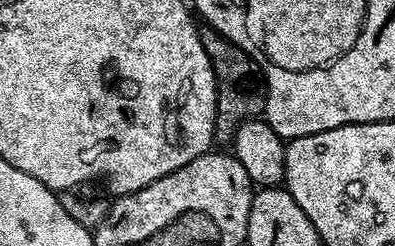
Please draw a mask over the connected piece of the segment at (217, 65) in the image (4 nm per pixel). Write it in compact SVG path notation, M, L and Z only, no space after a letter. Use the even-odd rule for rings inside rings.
M209 27L199 28L198 34L204 43L204 51L212 63L212 71L218 78L218 118L214 120L214 140L219 146L226 147L234 140L234 133L245 121L261 118L266 111L266 86L242 85L253 73L256 66L250 54L238 45L233 45L227 37L220 36Z

